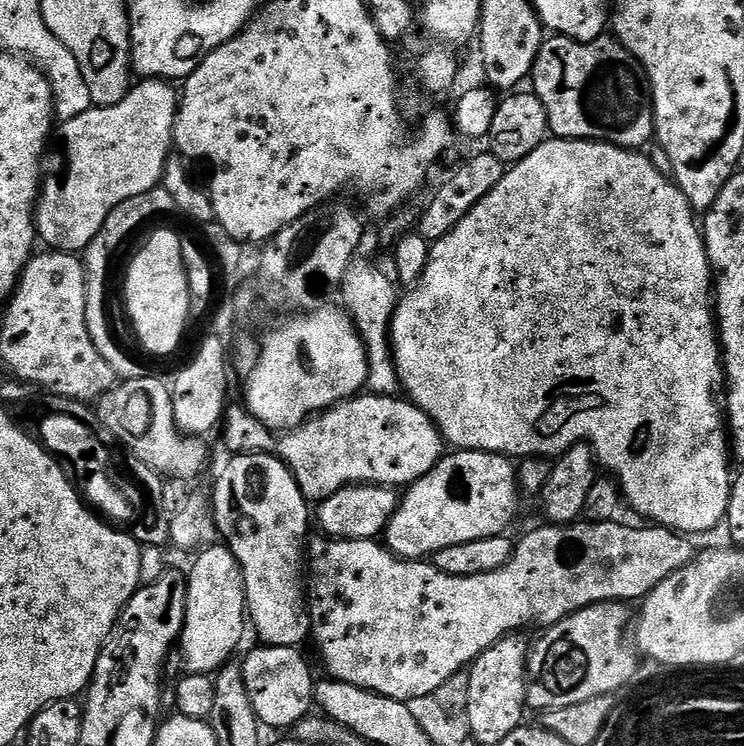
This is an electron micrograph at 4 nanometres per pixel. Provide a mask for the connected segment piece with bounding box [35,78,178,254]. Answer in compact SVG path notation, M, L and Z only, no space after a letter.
M144 78L133 83L122 102L109 108L94 106L86 110L86 114L78 114L78 118L70 118L59 125L58 136L60 132L64 139L64 156L68 159L68 180L49 179L39 193L44 203L35 209L37 237L41 241L44 239L49 249L83 254L115 208L130 198L138 198L138 194L161 187L164 163L174 152L178 92L172 88L175 87L169 81Z

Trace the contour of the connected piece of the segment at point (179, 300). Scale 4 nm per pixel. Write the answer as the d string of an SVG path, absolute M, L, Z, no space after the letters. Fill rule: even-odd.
M160 228L148 236L148 241L136 252L128 277L124 280L124 304L132 319L132 328L140 344L156 356L168 356L184 340L184 331L190 328L188 315L192 299L182 258L181 233Z

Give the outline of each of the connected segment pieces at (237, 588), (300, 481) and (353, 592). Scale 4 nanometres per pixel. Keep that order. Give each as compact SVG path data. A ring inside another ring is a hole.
M209 545L197 556L186 576L186 618L178 648L182 650L187 673L213 675L233 657L246 630L248 632L245 580L238 560L226 545Z
M361 394L353 396L350 400L343 400L335 404L327 412L319 413L290 429L277 438L275 432L259 423L248 413L247 409L238 404L229 407L224 440L227 453L254 454L275 453L288 465L293 478L301 488L301 494L309 502L319 502L338 494L338 490L348 488L352 484L382 484L385 488L393 490L401 486L412 484L422 479L427 472L434 470L441 456L446 452L446 441L436 428L436 423L426 413L407 398L397 396L375 396Z
M615 519L604 523L577 522L567 526L543 526L528 532L519 541L515 541L512 556L498 570L490 574L474 574L473 576L451 576L442 574L435 563L418 560L401 560L393 552L389 552L383 543L376 540L337 540L335 538L319 538L306 548L306 600L307 610L311 613L311 639L316 639L316 648L324 659L324 668L331 679L346 682L350 686L358 686L362 690L377 692L395 700L409 702L412 699L436 696L440 687L446 684L454 674L465 671L475 663L485 650L494 646L505 636L519 633L527 624L544 624L551 626L564 620L571 614L592 604L610 604L613 602L643 601L670 574L682 571L694 559L694 551L687 544L685 537L670 528L644 526L648 528L631 528L628 524L618 524Z

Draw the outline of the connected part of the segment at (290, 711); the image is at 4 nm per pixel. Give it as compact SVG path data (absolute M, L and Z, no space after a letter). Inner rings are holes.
M257 647L242 661L245 686L254 714L265 729L291 729L301 718L313 711L314 675L308 669L299 647Z

